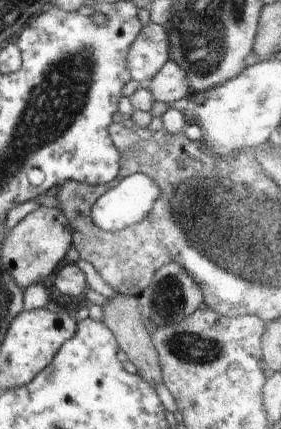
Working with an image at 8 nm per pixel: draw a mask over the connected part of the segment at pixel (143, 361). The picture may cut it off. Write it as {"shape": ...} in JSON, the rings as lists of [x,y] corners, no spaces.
{"shape":[[[113,294],[108,298],[109,302],[103,307],[103,323],[115,336],[118,348],[125,352],[129,362],[137,368],[137,373],[142,380],[145,380],[153,388],[157,388],[162,383],[162,370],[159,364],[157,350],[151,340],[151,335],[143,324],[142,315],[138,310],[138,298],[135,296]]]}

